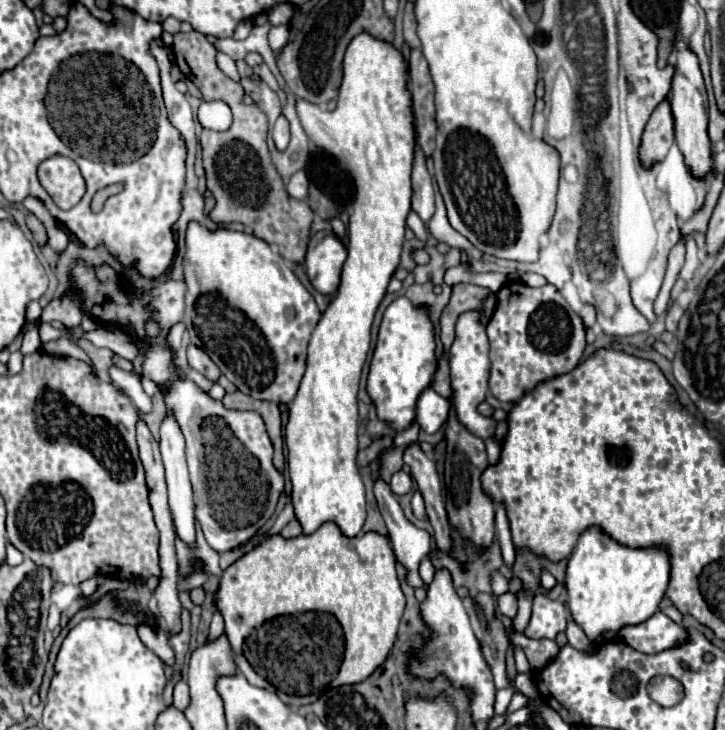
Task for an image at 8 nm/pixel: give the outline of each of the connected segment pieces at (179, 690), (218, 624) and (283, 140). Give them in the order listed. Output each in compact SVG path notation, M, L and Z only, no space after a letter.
M180 680L174 686L174 706L178 710L186 710L188 704L190 704L190 690L188 690L188 684L184 680Z
M216 612L216 614L214 614L214 618L212 618L212 624L210 624L210 634L208 634L208 640L210 640L210 642L218 640L222 632L224 632L224 622L220 620L220 614Z
M280 116L274 124L274 132L272 132L272 138L274 138L274 144L276 148L282 152L286 150L288 142L290 142L290 130L288 130L288 120L284 116Z

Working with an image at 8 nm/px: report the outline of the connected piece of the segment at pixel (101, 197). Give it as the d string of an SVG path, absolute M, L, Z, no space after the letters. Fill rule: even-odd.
M114 184L96 192L91 202L91 209L93 211L101 211L106 202L106 199L121 192L123 187L123 184Z

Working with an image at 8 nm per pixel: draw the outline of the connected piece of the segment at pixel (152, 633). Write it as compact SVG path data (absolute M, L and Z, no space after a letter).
M144 626L144 628L138 628L138 636L164 664L174 666L174 652L172 652L172 648L168 644L168 636L164 634L162 628L152 630L152 628Z

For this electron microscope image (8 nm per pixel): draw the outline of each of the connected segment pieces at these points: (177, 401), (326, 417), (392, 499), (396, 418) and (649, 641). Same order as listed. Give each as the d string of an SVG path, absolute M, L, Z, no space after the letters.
M162 340L152 342L144 350L144 356L144 376L166 390L166 410L176 416L186 438L196 518L202 532L208 544L220 554L238 548L270 520L284 492L284 478L272 466L274 448L266 424L258 412L226 410L222 402L212 400L196 384L182 378L174 380L172 352L162 346Z
M360 32L348 44L342 68L342 86L338 94L338 106L334 112L314 114L314 106L306 100L296 102L298 118L308 138L336 156L346 170L352 174L356 184L354 212L348 222L348 258L342 268L342 280L336 296L324 310L318 326L312 332L308 344L306 372L302 376L296 398L288 406L288 424L284 430L284 442L288 446L288 472L294 480L292 502L296 518L300 520L304 534L312 534L324 522L336 522L346 536L356 536L366 520L366 498L364 484L356 466L358 452L358 382L366 354L370 348L370 326L374 314L386 294L388 282L394 276L406 234L406 218L412 210L412 164L414 164L414 112L412 112L412 92L408 88L410 72L404 54L386 40L374 38L368 32Z
M382 478L374 480L374 496L386 522L388 536L396 552L396 560L406 568L408 586L412 588L425 586L418 574L418 566L422 558L426 558L430 552L430 534L426 530L418 530L404 518L396 496Z
M404 296L396 298L384 312L366 380L366 390L376 406L378 420L396 432L404 432L414 422L416 400L432 384L436 370L436 332L428 306L414 306Z
M662 612L650 616L644 624L622 628L618 634L628 646L644 654L658 654L688 642L688 630L672 622Z

